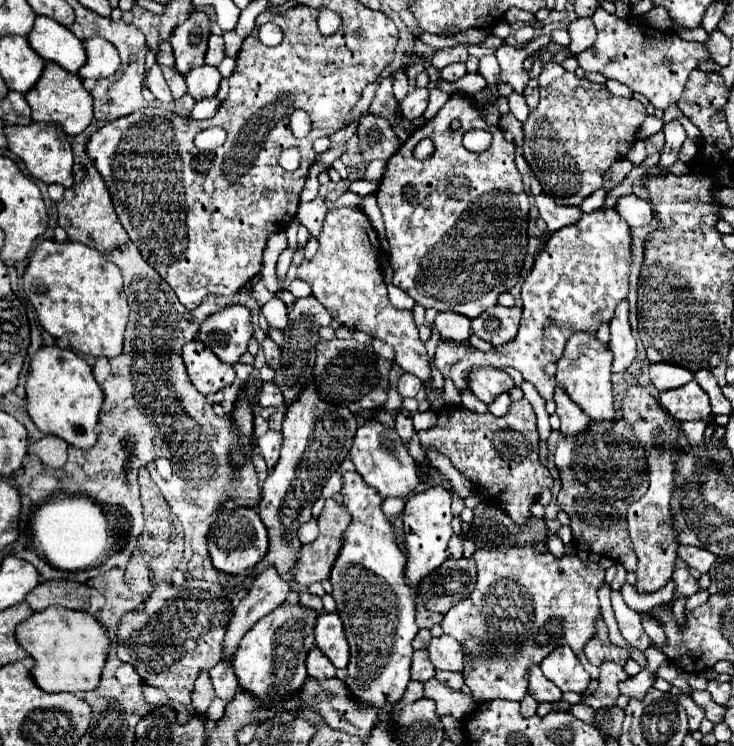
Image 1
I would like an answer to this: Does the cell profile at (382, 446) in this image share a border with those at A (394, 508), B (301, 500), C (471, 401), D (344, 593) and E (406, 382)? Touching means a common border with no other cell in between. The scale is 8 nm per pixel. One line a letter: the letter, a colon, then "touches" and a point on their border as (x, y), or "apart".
A: touches (394, 496)
B: touches (353, 439)
C: apart
D: touches (369, 485)
E: apart

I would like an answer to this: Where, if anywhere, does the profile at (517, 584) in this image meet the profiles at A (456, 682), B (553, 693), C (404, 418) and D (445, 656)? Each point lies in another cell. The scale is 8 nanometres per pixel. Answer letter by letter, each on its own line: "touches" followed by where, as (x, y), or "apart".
A: touches (463, 678)
B: touches (527, 676)
C: apart
D: touches (461, 648)

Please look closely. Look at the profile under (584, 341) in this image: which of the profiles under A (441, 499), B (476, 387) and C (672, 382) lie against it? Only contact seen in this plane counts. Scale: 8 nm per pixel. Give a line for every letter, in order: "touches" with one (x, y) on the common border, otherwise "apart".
A: apart
B: apart
C: apart

